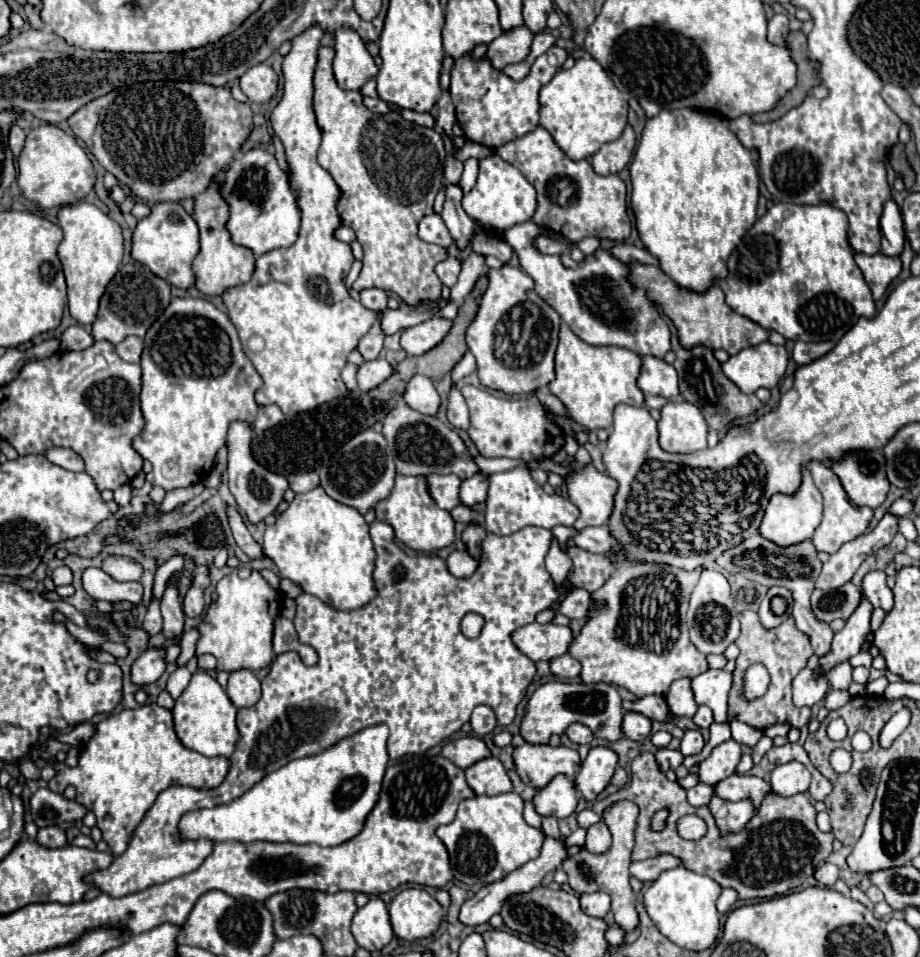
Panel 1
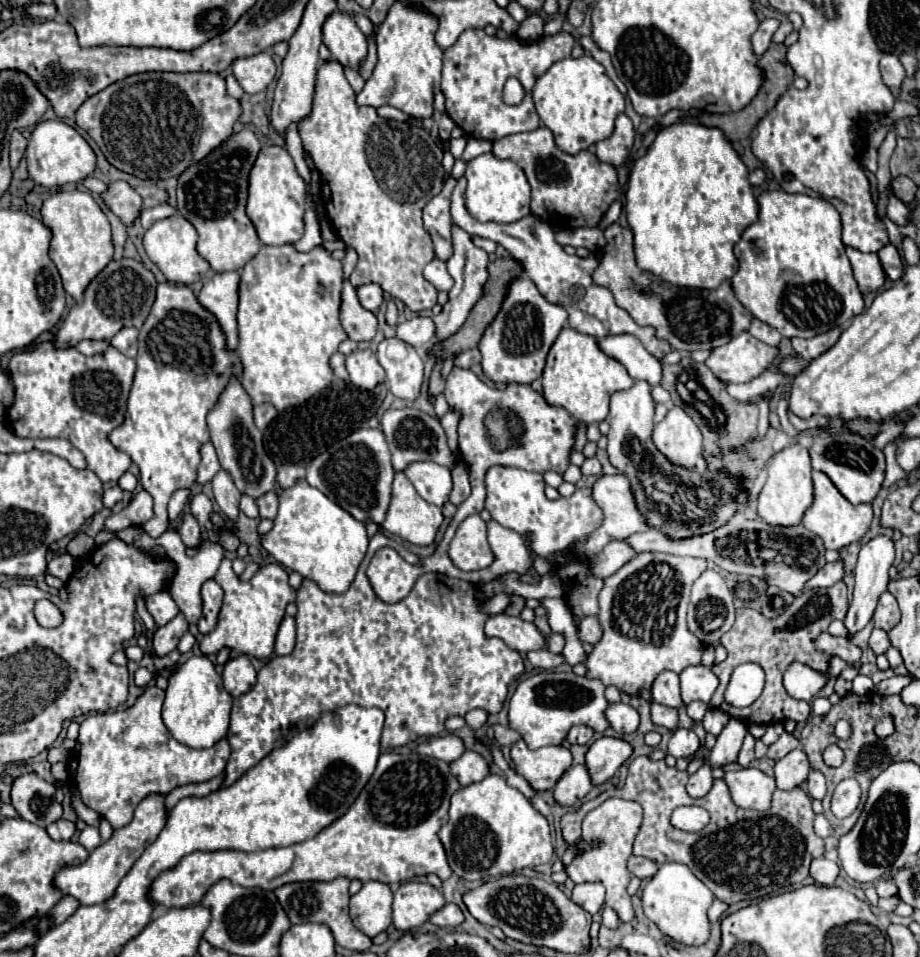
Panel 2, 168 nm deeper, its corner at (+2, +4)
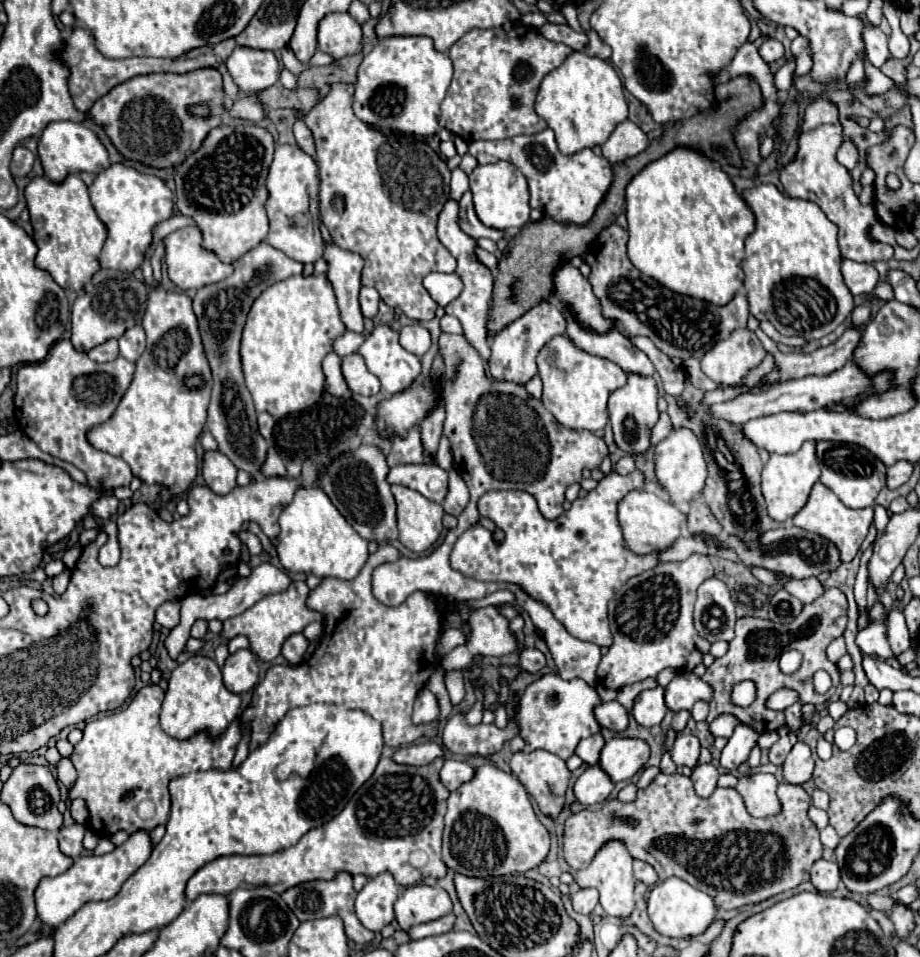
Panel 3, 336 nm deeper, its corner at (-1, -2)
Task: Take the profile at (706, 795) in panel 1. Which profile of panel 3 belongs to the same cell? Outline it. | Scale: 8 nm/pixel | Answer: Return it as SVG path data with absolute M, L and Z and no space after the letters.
M711 763L697 765L693 769L693 775L691 775L691 781L695 785L695 793L699 797L703 797L703 799L707 799L715 791L717 779L719 779L719 773L717 773L717 769Z

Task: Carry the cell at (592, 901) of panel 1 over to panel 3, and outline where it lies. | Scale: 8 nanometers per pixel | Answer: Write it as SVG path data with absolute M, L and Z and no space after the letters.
M579 889L573 897L573 909L577 913L583 913L583 915L591 915L591 911L595 909L595 905L599 903L599 891L597 889Z

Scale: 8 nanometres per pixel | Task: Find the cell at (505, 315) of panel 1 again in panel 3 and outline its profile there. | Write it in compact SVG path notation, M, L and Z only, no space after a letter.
M541 301L535 307L531 307L525 315L509 323L503 331L499 331L491 345L491 359L489 359L489 371L497 381L511 381L525 385L537 375L537 355L543 349L545 343L549 343L553 337L563 335L567 329L565 315L561 309L551 301Z

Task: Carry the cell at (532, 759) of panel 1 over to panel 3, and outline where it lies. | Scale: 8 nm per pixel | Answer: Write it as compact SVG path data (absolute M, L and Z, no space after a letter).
M519 751L511 757L509 765L513 775L533 795L541 813L557 817L565 805L565 791L571 779L565 761L549 751Z

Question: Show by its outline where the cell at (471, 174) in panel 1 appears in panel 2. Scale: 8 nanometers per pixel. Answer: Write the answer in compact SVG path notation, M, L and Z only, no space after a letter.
M458 179L456 189L452 193L452 221L454 225L458 225L460 229L464 229L470 235L478 235L478 237L486 237L492 239L494 243L504 245L510 255L522 263L524 273L528 279L534 281L534 285L538 287L538 291L556 305L562 305L568 311L568 323L572 329L592 335L592 337L608 337L608 335L620 335L620 333L630 333L634 337L638 337L642 341L642 345L658 359L662 361L662 357L666 353L672 351L672 347L666 341L656 339L654 329L652 327L640 327L638 323L634 323L634 319L620 309L614 303L612 293L606 287L598 287L592 281L592 273L598 267L598 259L596 255L590 255L588 259L582 259L578 255L568 255L562 245L558 245L552 227L542 221L536 215L526 215L520 221L502 225L502 223L480 223L478 219L474 219L466 205L464 205L464 191L466 191L466 179Z

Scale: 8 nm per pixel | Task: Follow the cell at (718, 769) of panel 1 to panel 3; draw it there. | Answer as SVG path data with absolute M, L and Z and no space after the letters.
M737 725L733 735L729 737L727 745L723 747L721 751L721 765L729 771L737 769L741 763L747 761L749 757L749 751L753 747L753 743L759 739L759 733L753 731L751 727L745 727L745 725Z

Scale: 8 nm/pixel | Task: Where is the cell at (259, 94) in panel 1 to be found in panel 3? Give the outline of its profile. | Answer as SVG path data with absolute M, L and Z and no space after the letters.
M237 47L227 59L227 69L237 87L245 93L259 93L279 81L279 61L271 51Z

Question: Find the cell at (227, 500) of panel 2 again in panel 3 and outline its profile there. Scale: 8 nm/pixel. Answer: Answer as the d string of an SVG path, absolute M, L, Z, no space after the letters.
M219 451L205 453L203 459L205 459L203 477L205 477L209 489L217 495L229 495L237 487L237 483L235 483L237 469L233 467L233 463Z

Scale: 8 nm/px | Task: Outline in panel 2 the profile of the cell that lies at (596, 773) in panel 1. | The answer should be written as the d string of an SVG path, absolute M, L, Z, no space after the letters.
M618 737L596 739L586 753L586 767L592 775L594 785L602 785L612 779L622 763L632 755L632 745Z

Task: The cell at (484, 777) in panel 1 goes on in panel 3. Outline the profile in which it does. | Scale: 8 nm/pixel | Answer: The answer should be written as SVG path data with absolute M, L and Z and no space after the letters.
M447 759L441 769L441 781L449 791L457 791L463 783L471 781L473 775L475 775L475 769L469 763L457 761L457 759Z

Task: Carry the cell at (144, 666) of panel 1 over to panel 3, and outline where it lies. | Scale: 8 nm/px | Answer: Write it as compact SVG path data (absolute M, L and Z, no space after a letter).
M263 563L259 567L255 567L251 571L249 577L245 579L239 579L227 593L223 595L211 595L211 597L201 597L201 595L187 595L181 599L181 621L177 627L171 629L171 633L167 635L165 639L165 649L169 651L169 657L176 660L177 655L185 649L185 643L189 639L189 631L191 631L191 625L197 621L197 619L205 619L205 621L211 621L211 619L219 619L219 621L225 621L229 617L235 617L235 615L241 615L245 609L249 609L253 603L257 603L259 599L263 599L265 595L271 595L271 593L277 593L277 591L285 591L285 587L291 583L289 575L283 573L281 569L275 569L273 565L269 563Z

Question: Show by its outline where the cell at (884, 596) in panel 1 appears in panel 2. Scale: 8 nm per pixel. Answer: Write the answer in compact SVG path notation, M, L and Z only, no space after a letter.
M888 591L882 593L872 619L874 619L874 627L884 629L884 631L890 631L890 629L894 629L894 625L898 625L900 613L898 613L898 603L894 601L892 593L888 593Z

